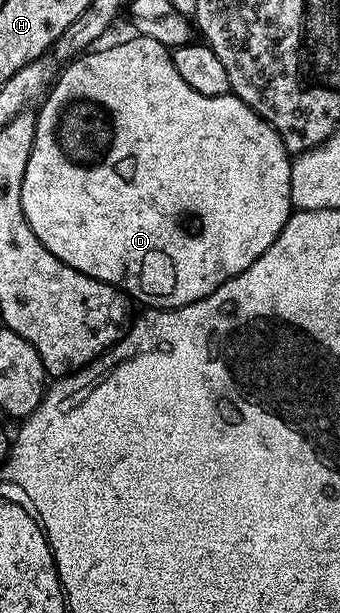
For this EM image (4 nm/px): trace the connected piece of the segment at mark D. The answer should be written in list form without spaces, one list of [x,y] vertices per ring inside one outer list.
[[[137,35],[131,38],[131,41],[122,41],[107,49],[87,51],[81,57],[75,57],[59,72],[50,86],[50,92],[41,102],[42,110],[36,113],[36,139],[28,159],[28,171],[24,171],[22,180],[22,206],[36,239],[40,239],[40,243],[44,243],[44,247],[48,247],[48,251],[52,251],[52,255],[56,255],[56,259],[68,267],[92,279],[115,285],[127,298],[134,300],[135,297],[140,304],[146,305],[142,307],[179,309],[182,305],[191,305],[212,295],[225,281],[240,276],[244,270],[252,267],[252,263],[256,263],[256,259],[260,259],[260,255],[272,247],[292,212],[292,157],[286,152],[278,132],[252,107],[233,95],[200,95],[200,91],[188,87],[188,83],[180,79],[180,71],[176,71],[171,50],[167,46],[156,43],[156,39]]]

